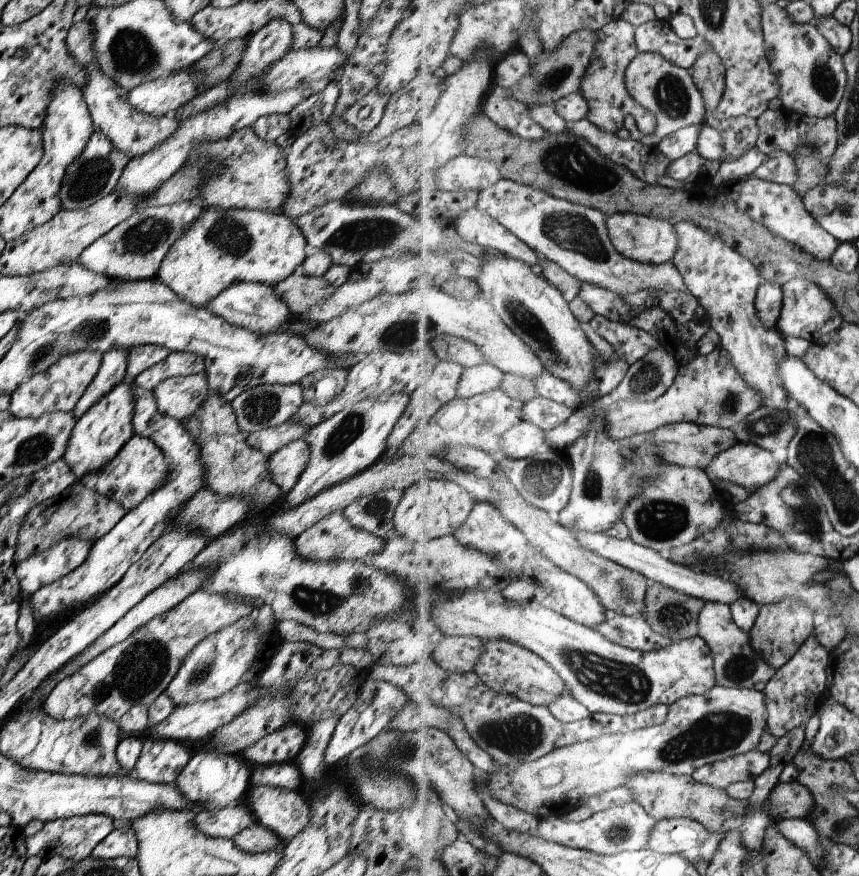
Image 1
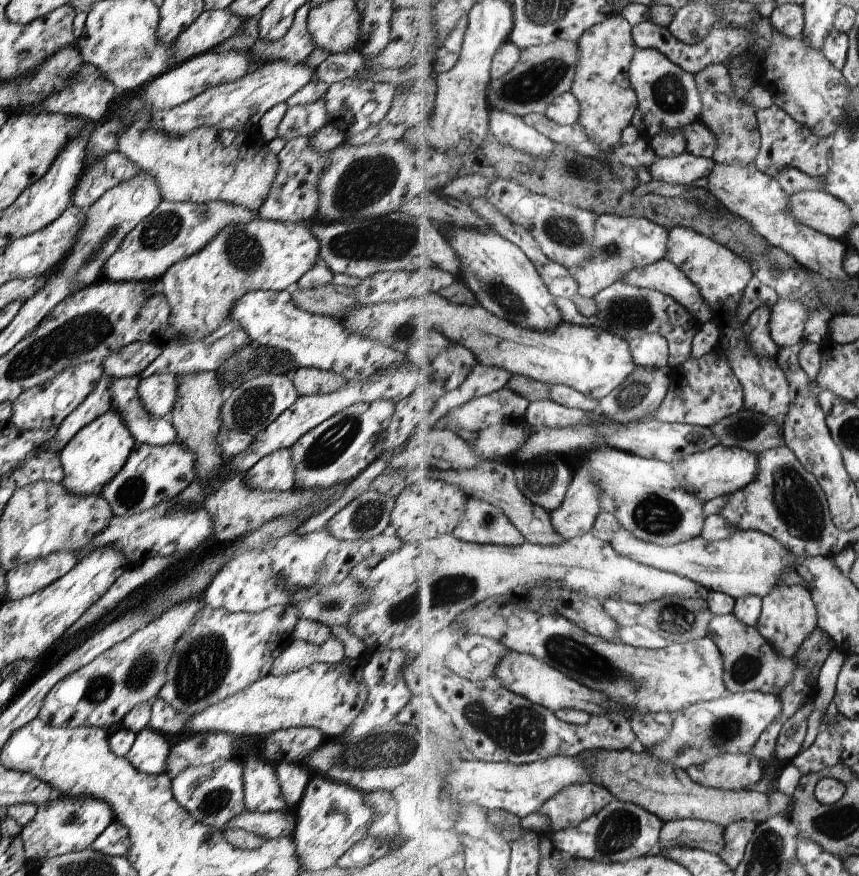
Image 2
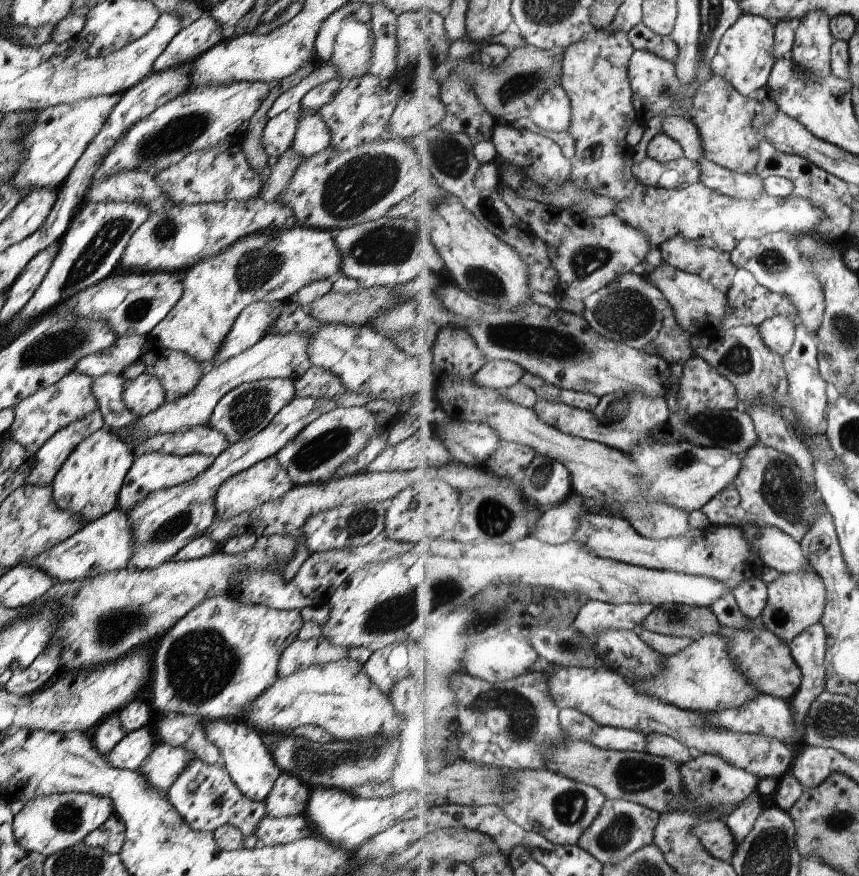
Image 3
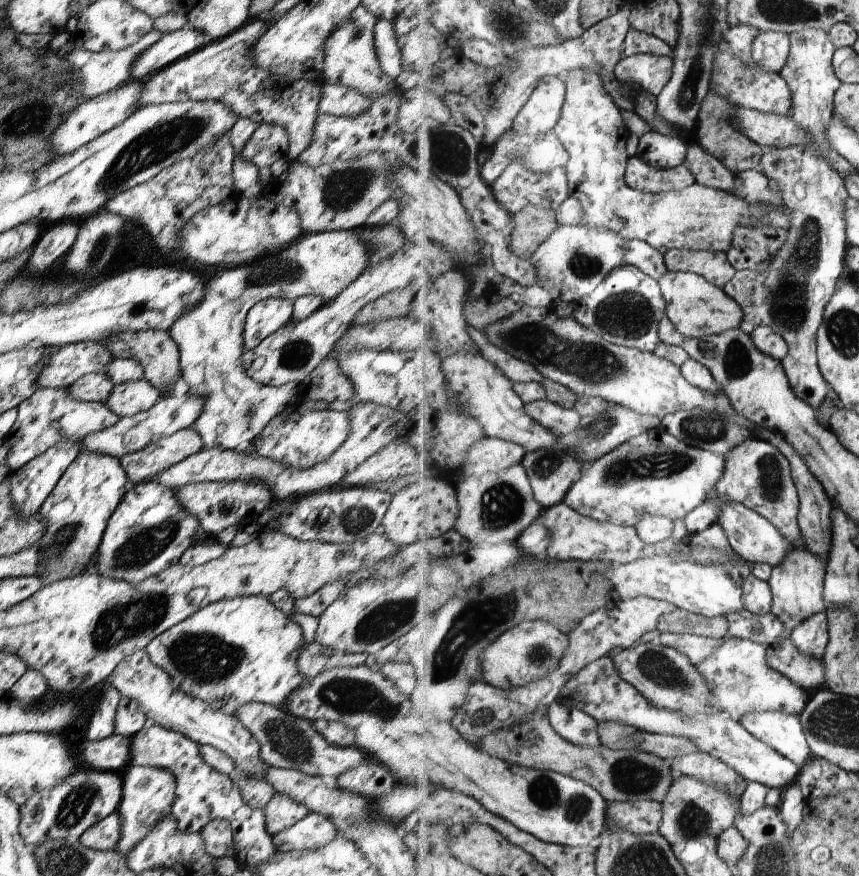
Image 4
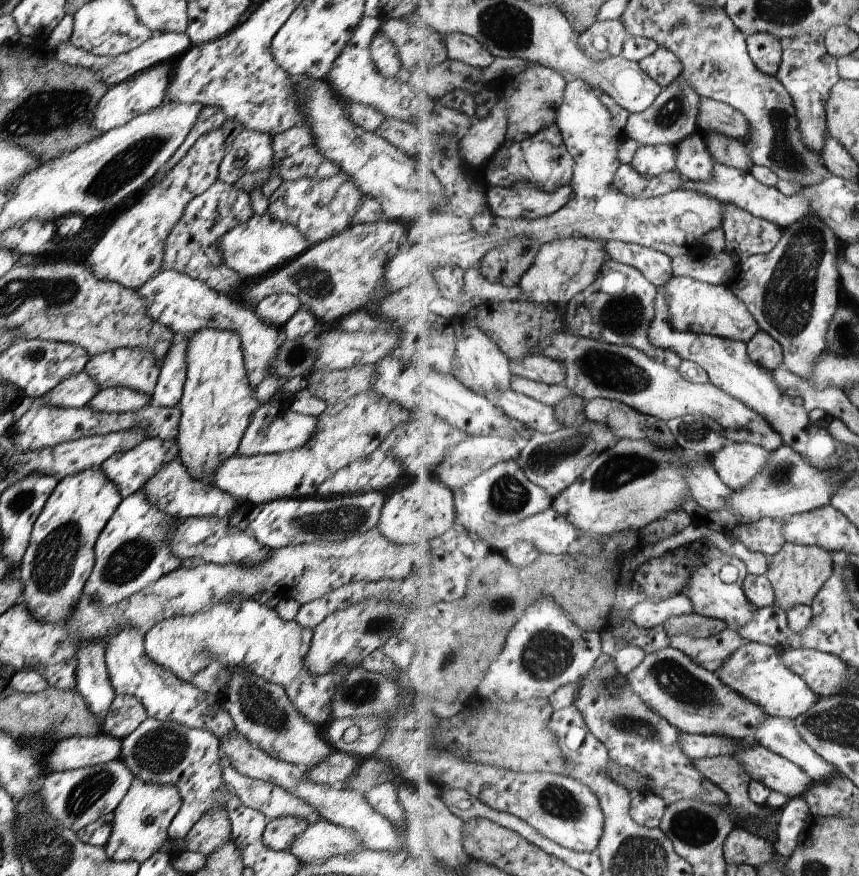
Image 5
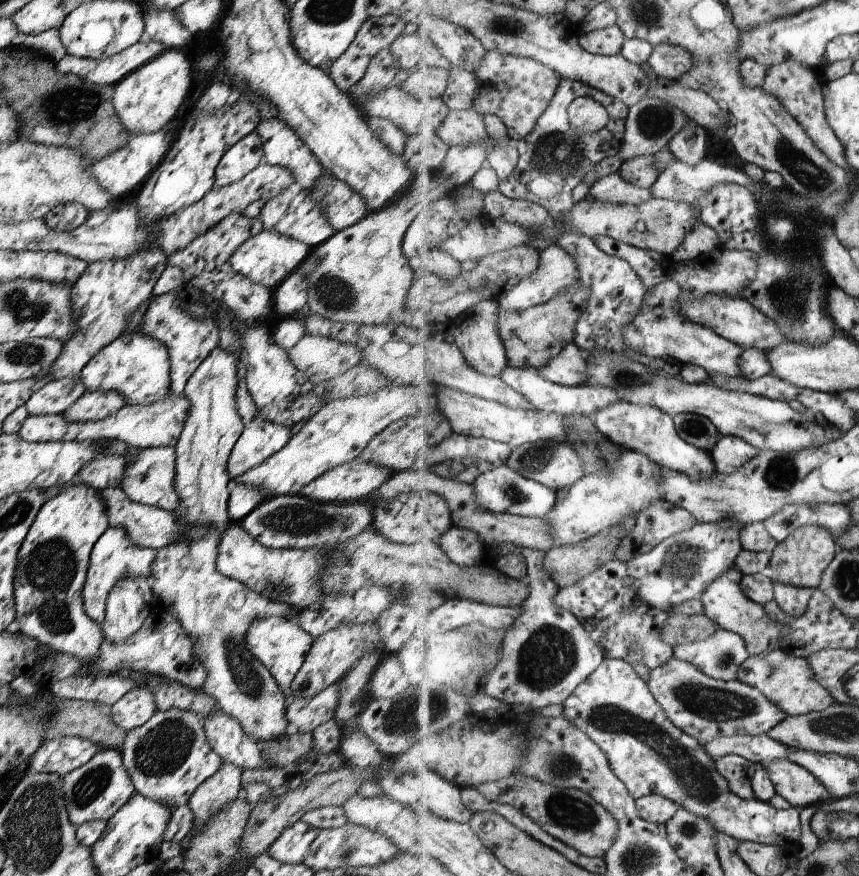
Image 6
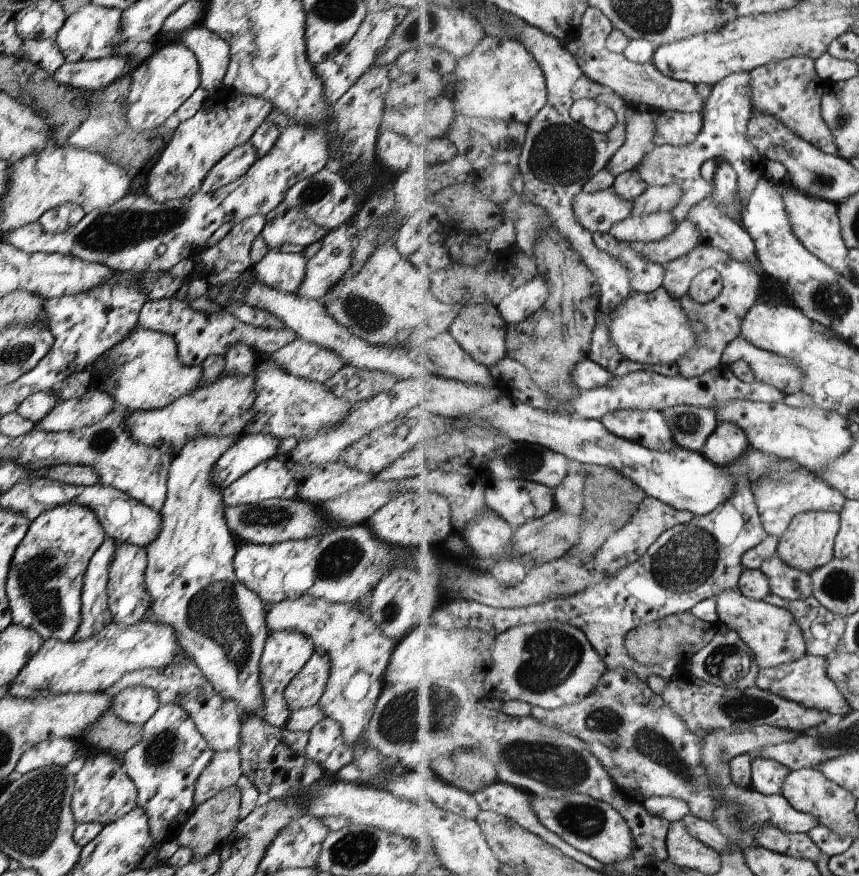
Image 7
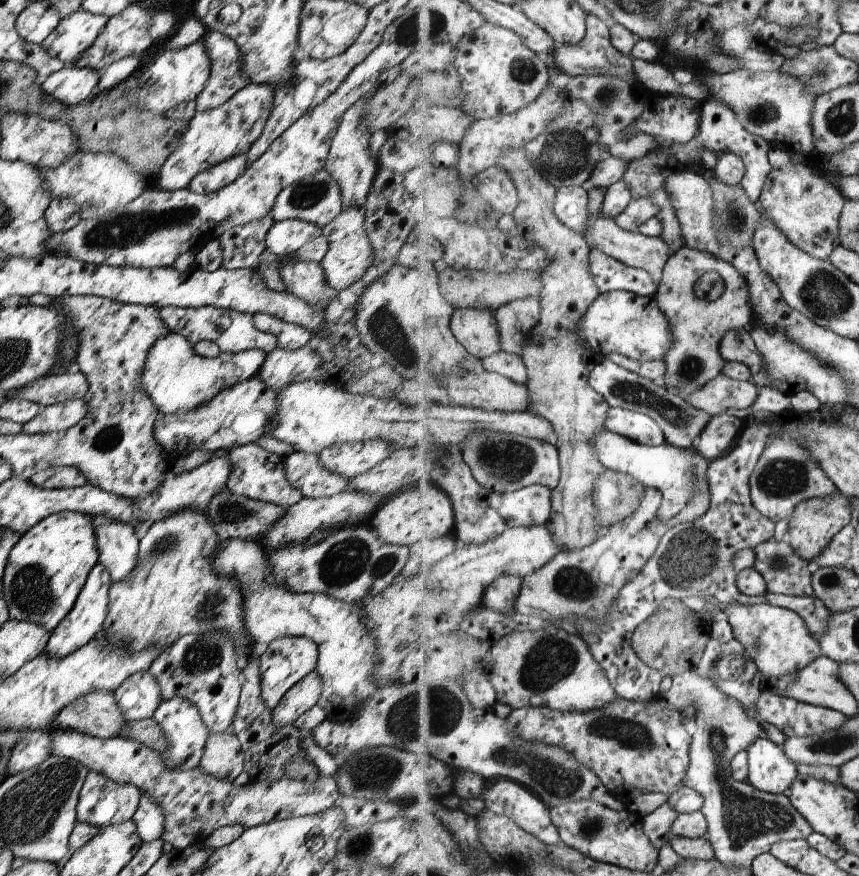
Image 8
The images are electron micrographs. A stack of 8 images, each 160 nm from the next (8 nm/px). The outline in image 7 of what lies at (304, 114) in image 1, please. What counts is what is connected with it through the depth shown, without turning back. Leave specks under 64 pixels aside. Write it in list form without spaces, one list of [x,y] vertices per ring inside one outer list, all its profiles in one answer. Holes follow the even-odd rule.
[[[251,142],[235,146],[207,172],[203,182],[201,182],[201,186],[199,186],[199,192],[214,192],[221,186],[240,178],[256,159],[256,151]]]

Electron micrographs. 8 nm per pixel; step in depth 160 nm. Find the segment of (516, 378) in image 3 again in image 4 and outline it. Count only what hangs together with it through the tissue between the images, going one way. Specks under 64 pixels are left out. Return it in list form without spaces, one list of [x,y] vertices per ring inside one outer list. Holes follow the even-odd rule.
[[[472,327],[467,330],[469,330],[469,336],[483,358],[496,364],[503,371],[503,374],[514,383],[543,383],[548,378],[532,362],[524,361],[513,353],[502,349],[499,345],[493,344],[487,340],[483,333]]]

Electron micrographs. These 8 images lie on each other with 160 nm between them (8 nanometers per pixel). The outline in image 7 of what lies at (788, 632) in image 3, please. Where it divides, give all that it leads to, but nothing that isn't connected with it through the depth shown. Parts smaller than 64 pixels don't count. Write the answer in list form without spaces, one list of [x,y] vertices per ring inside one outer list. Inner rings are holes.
[[[803,511],[791,522],[778,547],[779,558],[797,570],[813,574],[815,570],[834,560],[834,547],[842,526],[842,519],[837,512]]]

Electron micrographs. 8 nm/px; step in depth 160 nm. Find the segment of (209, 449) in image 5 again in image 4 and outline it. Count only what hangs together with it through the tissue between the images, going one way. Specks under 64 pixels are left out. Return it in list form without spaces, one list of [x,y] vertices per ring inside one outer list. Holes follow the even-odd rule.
[[[356,229],[302,234],[287,248],[264,253],[250,263],[217,270],[210,280],[204,282],[204,295],[200,302],[190,311],[183,313],[167,330],[178,348],[180,377],[187,384],[189,393],[203,399],[201,412],[191,423],[191,428],[199,435],[201,449],[219,447],[243,451],[275,415],[282,414],[284,409],[298,397],[297,384],[294,382],[276,387],[256,383],[247,377],[240,358],[245,351],[242,332],[249,308],[266,298],[287,299],[293,302],[296,298],[305,295],[319,297],[323,300],[322,304],[327,304],[368,266],[370,252],[367,248],[366,242]]]

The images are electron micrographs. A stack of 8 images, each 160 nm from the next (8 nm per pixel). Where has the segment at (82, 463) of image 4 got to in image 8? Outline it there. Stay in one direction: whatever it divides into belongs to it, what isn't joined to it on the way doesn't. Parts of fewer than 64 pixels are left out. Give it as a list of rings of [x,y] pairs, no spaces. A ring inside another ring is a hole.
[[[51,514],[19,537],[9,552],[2,574],[3,601],[9,619],[43,626],[49,634],[73,607],[87,574],[98,562],[95,532],[87,514]]]

